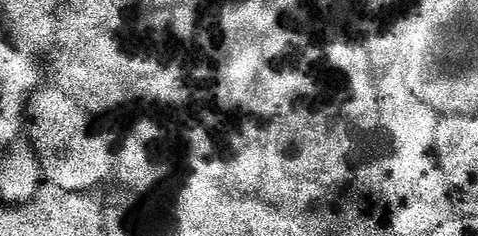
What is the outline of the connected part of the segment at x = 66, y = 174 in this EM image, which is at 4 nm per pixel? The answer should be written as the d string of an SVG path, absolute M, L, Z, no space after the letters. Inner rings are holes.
M39 88L30 95L25 117L28 119L28 140L42 165L47 183L66 190L79 190L105 183L114 173L114 151L111 143L94 134L91 119L63 90Z

